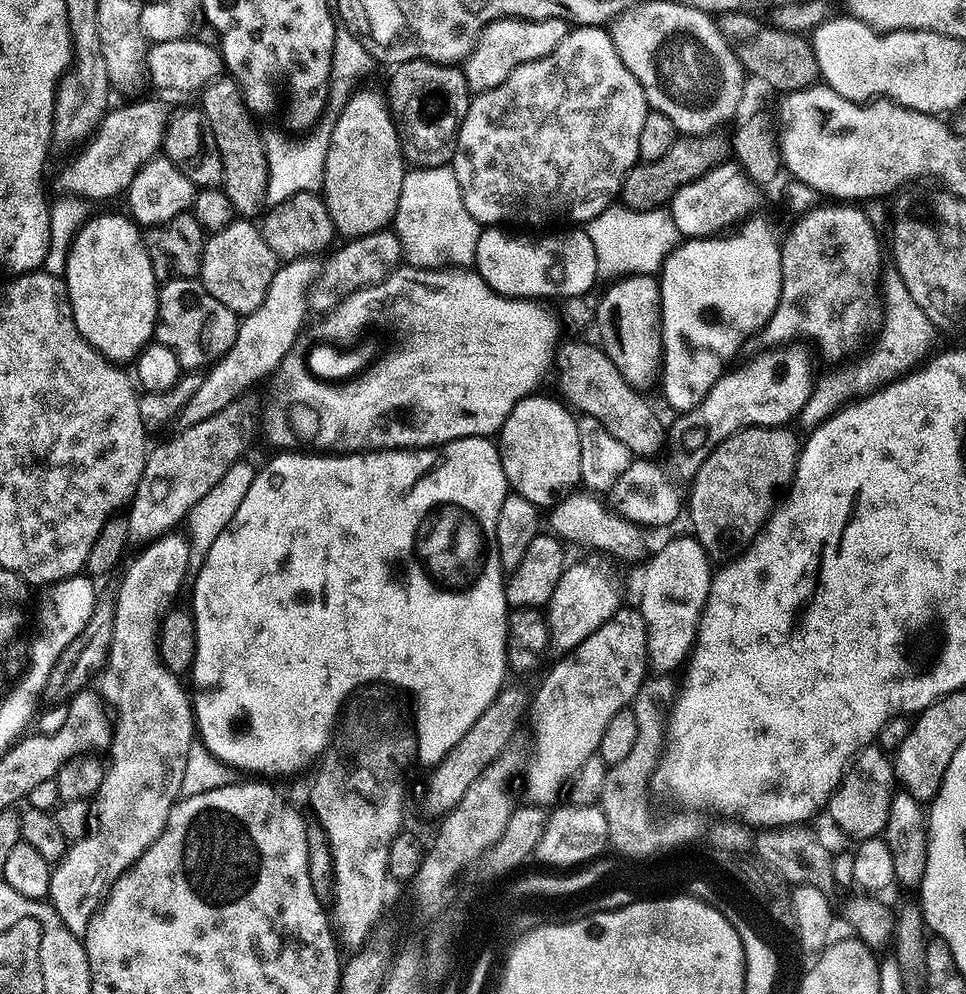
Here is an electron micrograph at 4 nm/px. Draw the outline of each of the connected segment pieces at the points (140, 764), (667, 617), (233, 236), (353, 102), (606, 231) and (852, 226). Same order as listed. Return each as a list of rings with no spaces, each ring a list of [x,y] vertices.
[[[167,534],[141,547],[128,564],[120,589],[114,595],[114,626],[112,640],[106,649],[98,691],[114,713],[112,730],[112,761],[107,761],[96,795],[90,801],[88,833],[81,840],[69,843],[68,852],[55,861],[48,887],[47,899],[52,909],[62,918],[75,936],[83,937],[90,918],[97,912],[112,883],[162,834],[166,818],[182,796],[182,778],[185,777],[186,758],[198,729],[194,719],[194,700],[189,689],[180,685],[181,677],[164,664],[160,656],[161,625],[173,607],[172,599],[180,592],[184,578],[189,577],[190,550],[183,535]]]
[[[687,535],[666,541],[660,549],[657,547],[643,565],[644,581],[640,584],[638,611],[646,622],[648,662],[656,674],[675,673],[675,668],[679,669],[687,661],[712,585],[714,568],[708,565],[710,557],[695,535]]]
[[[237,218],[205,239],[198,279],[210,294],[214,294],[214,298],[218,298],[218,302],[222,302],[222,306],[237,314],[247,314],[262,306],[262,298],[266,298],[266,290],[274,278],[277,267],[278,258],[274,250],[266,246],[266,238],[262,238],[259,227],[251,219]]]
[[[376,92],[354,93],[345,102],[328,136],[328,149],[323,149],[322,155],[322,195],[333,229],[344,238],[385,231],[395,221],[406,171],[400,139],[385,97]]]
[[[610,206],[593,220],[587,221],[586,231],[594,242],[596,275],[601,281],[612,282],[626,276],[650,276],[664,267],[664,259],[681,239],[674,226],[671,211],[663,207],[638,210],[627,206]]]
[[[828,202],[823,206],[817,206],[811,208],[809,212],[803,213],[799,217],[800,220],[792,229],[788,232],[788,237],[783,237],[780,244],[780,261],[782,262],[782,290],[780,291],[780,297],[778,298],[778,306],[774,310],[774,314],[769,318],[768,324],[762,329],[762,336],[766,339],[772,340],[768,342],[788,342],[793,338],[800,338],[796,336],[810,336],[812,339],[817,340],[820,343],[820,348],[824,352],[829,352],[832,356],[838,356],[842,352],[846,351],[860,334],[867,330],[868,319],[872,316],[872,307],[877,307],[878,304],[878,283],[881,279],[880,268],[880,244],[876,238],[876,230],[872,226],[872,220],[863,212],[863,207],[853,206],[848,202]]]

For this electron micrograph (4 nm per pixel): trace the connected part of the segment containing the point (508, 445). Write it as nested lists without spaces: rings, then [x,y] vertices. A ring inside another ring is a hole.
[[[540,395],[523,396],[514,406],[514,410],[510,410],[506,422],[498,433],[498,447],[502,470],[508,479],[509,489],[515,495],[526,498],[526,502],[534,502],[537,508],[548,510],[580,484],[578,426],[576,425],[577,417],[559,399],[551,400],[548,396]]]

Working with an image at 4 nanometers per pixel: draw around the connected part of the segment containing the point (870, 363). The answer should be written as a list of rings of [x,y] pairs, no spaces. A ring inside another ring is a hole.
[[[895,270],[883,273],[882,308],[883,304],[884,321],[880,324],[880,333],[877,334],[872,349],[857,364],[836,368],[833,372],[826,373],[821,380],[819,377],[813,383],[810,398],[798,417],[798,424],[801,424],[804,430],[818,427],[819,424],[826,422],[833,414],[839,412],[844,405],[908,375],[933,351],[931,348],[934,329],[930,318],[926,318],[926,314],[922,314],[922,306],[918,306],[918,302],[910,298],[910,290],[906,290],[906,282],[902,282],[902,278]]]

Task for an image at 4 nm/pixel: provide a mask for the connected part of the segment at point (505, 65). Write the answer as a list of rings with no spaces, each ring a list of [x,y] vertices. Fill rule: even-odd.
[[[505,18],[489,20],[475,37],[472,49],[462,61],[462,71],[469,89],[479,94],[498,86],[519,64],[537,60],[552,52],[554,46],[570,31],[569,25],[558,18],[545,20],[521,20]],[[485,27],[485,28],[484,28]]]

